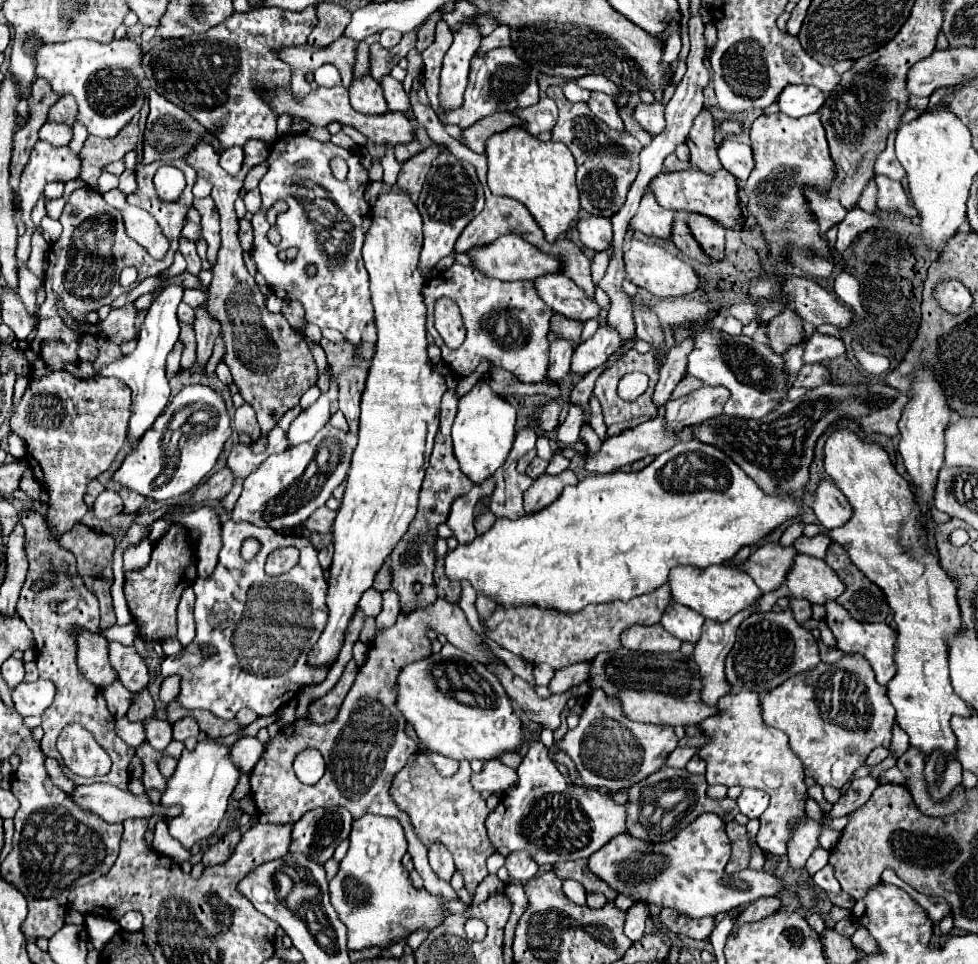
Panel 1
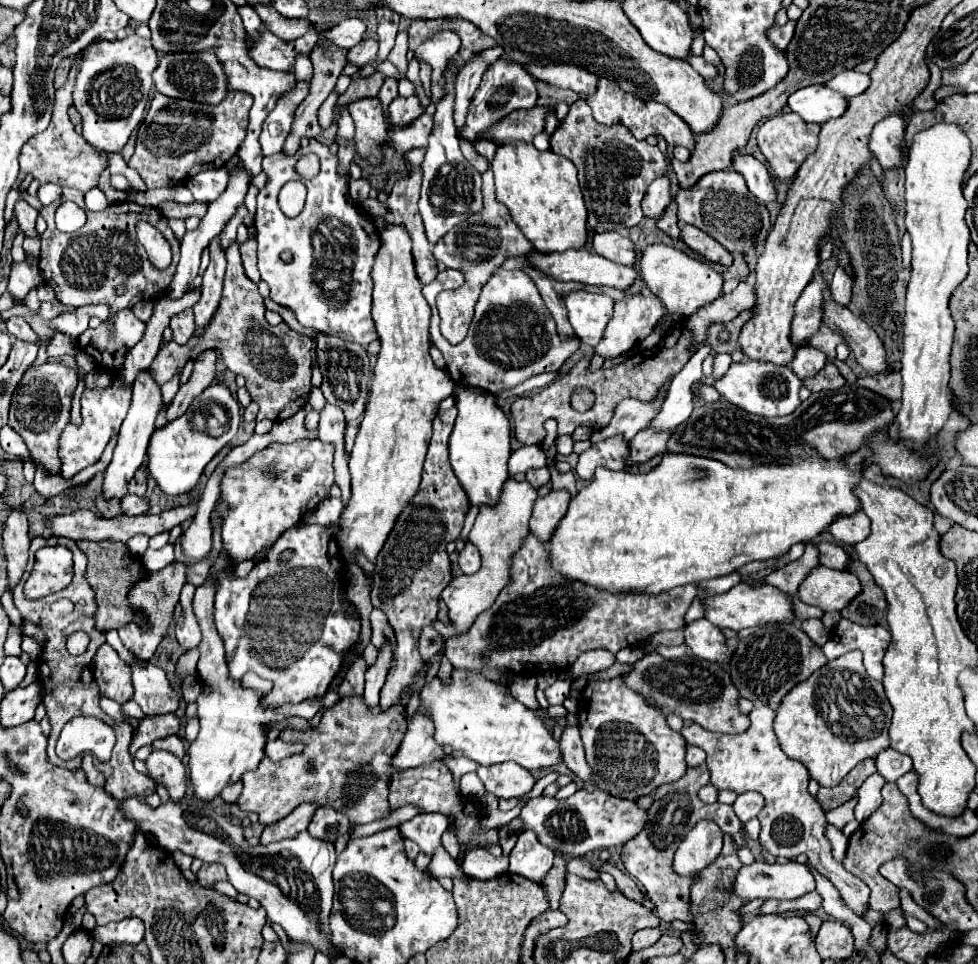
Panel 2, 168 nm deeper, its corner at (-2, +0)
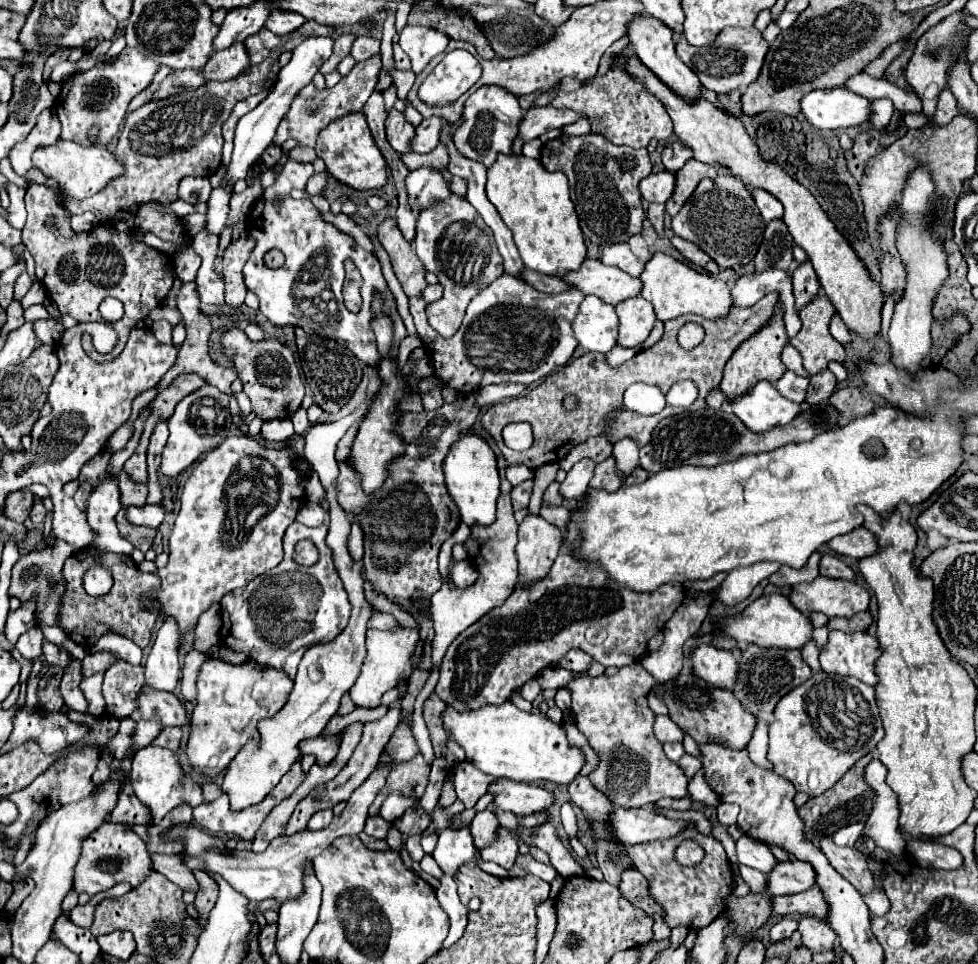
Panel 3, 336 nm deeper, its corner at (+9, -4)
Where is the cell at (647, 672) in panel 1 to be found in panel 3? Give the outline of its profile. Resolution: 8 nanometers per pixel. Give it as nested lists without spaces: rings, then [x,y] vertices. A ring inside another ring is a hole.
[[[681,672],[675,682],[657,686],[655,688],[657,696],[665,702],[669,708],[669,718],[683,730],[687,732],[697,744],[721,744],[731,750],[743,750],[757,726],[757,718],[733,696],[733,692],[725,692],[721,688],[709,688],[705,680],[695,676],[693,672]]]

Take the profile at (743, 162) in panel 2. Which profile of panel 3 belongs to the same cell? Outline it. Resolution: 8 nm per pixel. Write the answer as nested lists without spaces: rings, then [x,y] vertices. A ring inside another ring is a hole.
[[[751,190],[753,192],[753,198],[757,202],[757,208],[763,216],[765,222],[771,222],[771,220],[783,220],[783,208],[781,208],[781,202],[771,196],[769,192],[763,192],[763,190]]]

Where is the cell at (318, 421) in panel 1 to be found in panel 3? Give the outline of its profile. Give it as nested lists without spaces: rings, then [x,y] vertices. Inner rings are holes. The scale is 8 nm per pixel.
[[[299,408],[299,410],[291,416],[291,422],[293,422],[297,434],[305,432],[305,430],[309,428],[309,420],[307,420],[307,412],[305,412],[305,408]]]

